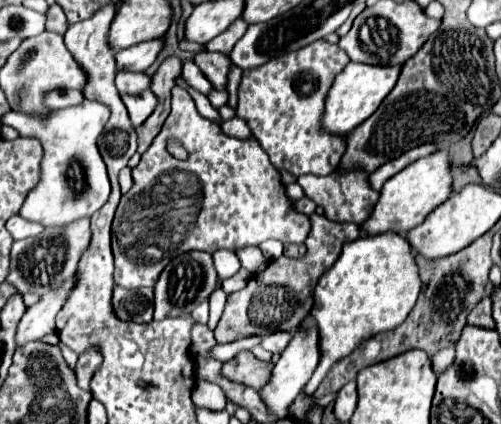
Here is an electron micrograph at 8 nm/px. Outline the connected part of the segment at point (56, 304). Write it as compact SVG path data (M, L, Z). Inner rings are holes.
M77 274L69 276L57 290L47 292L41 300L27 308L19 326L17 326L17 344L39 340L49 332L55 332L55 316L63 308L69 292L73 290Z

